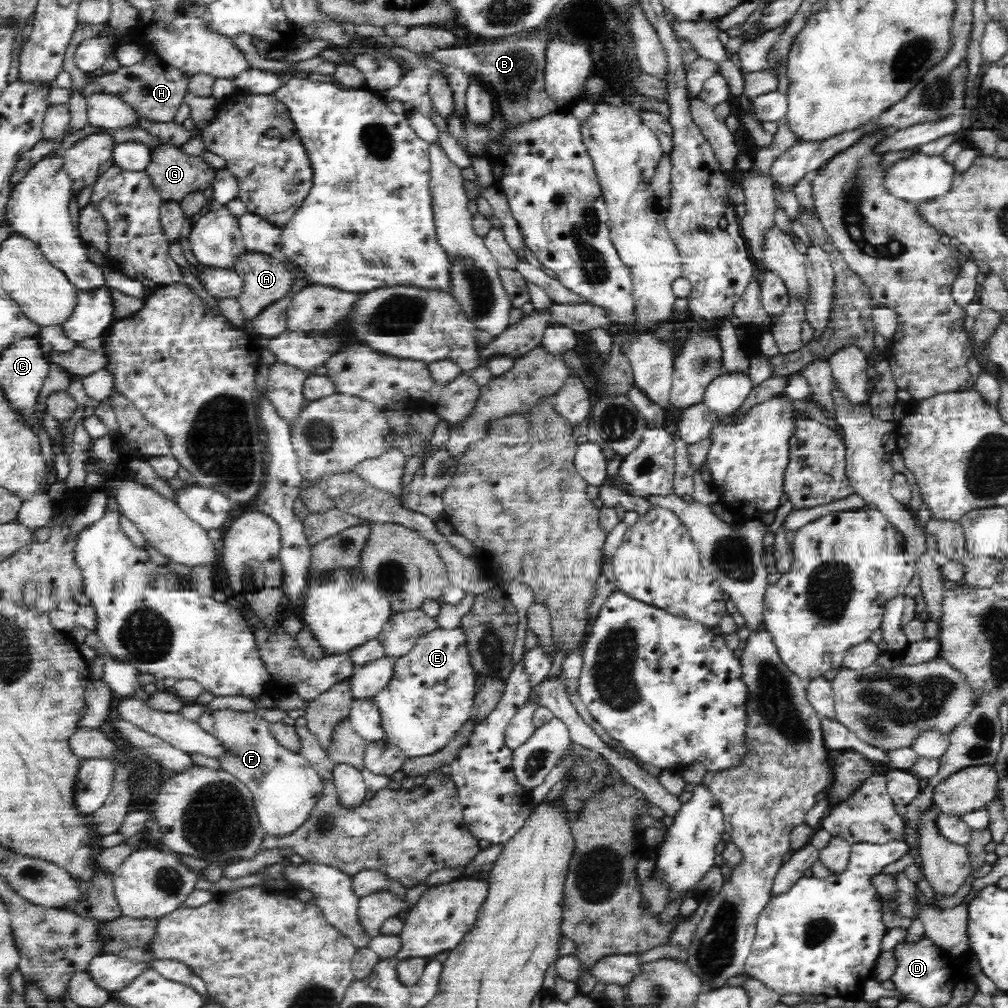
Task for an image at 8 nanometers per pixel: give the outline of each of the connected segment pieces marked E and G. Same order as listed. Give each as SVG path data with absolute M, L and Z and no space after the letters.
M436 627L428 634L422 635L408 654L395 659L394 676L374 699L381 714L381 724L387 740L399 746L410 758L425 757L444 748L451 738L470 720L475 698L475 682L478 673L470 665L466 650L466 637L462 628L444 630Z
M164 143L152 148L151 161L145 171L152 179L154 188L160 192L164 202L180 202L191 192L204 192L207 188L212 188L217 173L217 170L212 168L202 157L190 156L179 146Z

